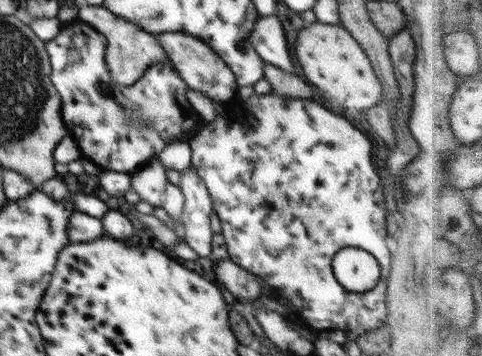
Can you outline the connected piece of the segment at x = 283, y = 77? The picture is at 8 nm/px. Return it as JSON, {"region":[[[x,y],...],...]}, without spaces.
{"region":[[[265,64],[263,73],[263,81],[271,84],[272,91],[275,94],[295,99],[313,95],[311,87],[303,79],[299,79],[297,75],[291,75],[288,71],[277,69],[277,67],[271,64]]]}

